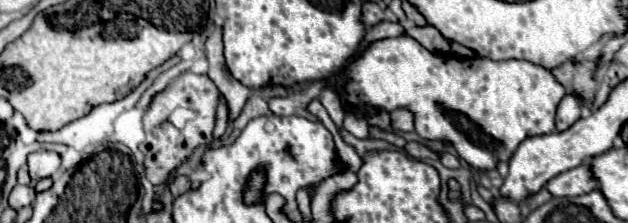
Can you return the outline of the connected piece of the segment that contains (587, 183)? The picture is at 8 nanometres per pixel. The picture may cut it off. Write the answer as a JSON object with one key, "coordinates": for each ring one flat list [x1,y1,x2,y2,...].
{"coordinates":[[580,165,556,175,552,181,546,183,546,189,554,197,576,197,596,189,596,181,592,181,592,173,588,173,588,167]]}

